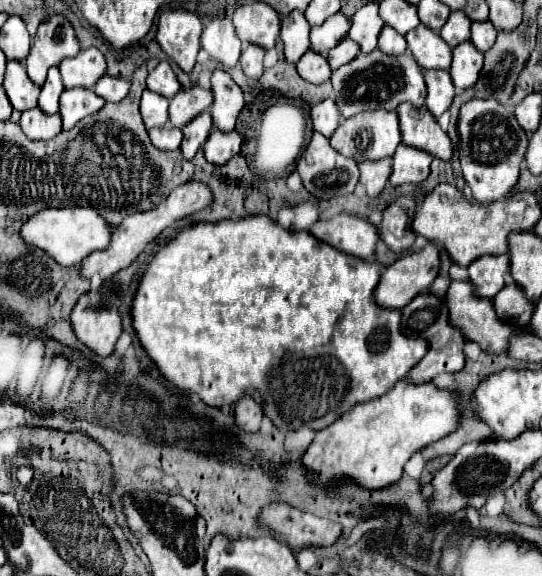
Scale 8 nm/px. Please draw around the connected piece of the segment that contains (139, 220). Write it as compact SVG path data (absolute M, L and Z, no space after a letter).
M188 182L188 184L178 186L156 208L126 216L126 220L122 220L122 224L118 224L118 228L112 230L108 248L106 250L96 250L90 256L86 256L86 260L82 260L82 264L80 264L80 276L88 278L88 280L92 276L100 276L100 280L110 280L116 272L120 272L122 268L130 266L130 262L134 262L136 256L144 250L144 246L150 240L154 240L164 228L168 228L172 222L176 222L176 220L180 220L184 216L190 216L192 212L198 212L198 210L206 208L206 206L210 206L210 202L212 202L212 192L210 192L210 188L206 184Z

